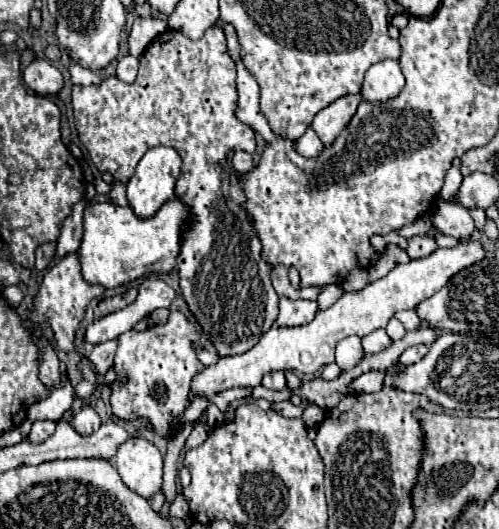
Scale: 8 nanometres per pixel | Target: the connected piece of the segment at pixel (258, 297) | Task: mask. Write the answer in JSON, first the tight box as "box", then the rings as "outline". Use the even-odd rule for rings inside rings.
{"box":[71,26,279,356],"outline":[[[211,26],[203,38],[199,40],[189,40],[189,38],[183,38],[183,34],[171,34],[169,32],[163,32],[159,38],[155,38],[147,50],[141,54],[139,58],[139,74],[137,74],[137,80],[127,86],[123,84],[121,80],[117,80],[117,76],[109,76],[105,78],[99,86],[73,86],[73,92],[71,92],[71,100],[73,100],[73,116],[75,116],[75,128],[79,132],[79,140],[81,144],[89,150],[89,156],[95,164],[95,168],[99,172],[109,172],[113,176],[113,180],[117,182],[123,182],[127,184],[129,178],[133,176],[141,156],[153,148],[153,146],[171,146],[179,152],[179,156],[183,158],[183,166],[181,166],[181,180],[177,182],[175,186],[175,194],[191,208],[193,216],[191,216],[191,224],[187,226],[185,234],[183,234],[183,246],[181,246],[181,252],[179,252],[179,262],[177,262],[177,268],[179,268],[179,278],[181,278],[181,290],[183,290],[183,296],[189,304],[189,310],[195,314],[197,322],[203,326],[203,330],[209,334],[213,346],[217,348],[219,356],[233,356],[233,354],[243,354],[247,352],[249,348],[253,348],[259,338],[271,328],[273,320],[275,320],[275,314],[279,312],[277,308],[277,302],[279,302],[279,296],[277,292],[273,290],[271,286],[271,268],[263,262],[261,254],[259,254],[259,240],[255,238],[255,234],[251,234],[251,220],[247,218],[247,214],[243,214],[243,192],[239,190],[239,174],[235,172],[233,164],[231,164],[231,156],[235,150],[245,150],[245,152],[255,152],[255,132],[251,130],[251,126],[243,124],[237,116],[235,116],[235,110],[237,110],[237,90],[235,90],[235,62],[231,60],[229,52],[227,52],[227,42],[225,42],[225,34],[221,28],[217,26]]]}

